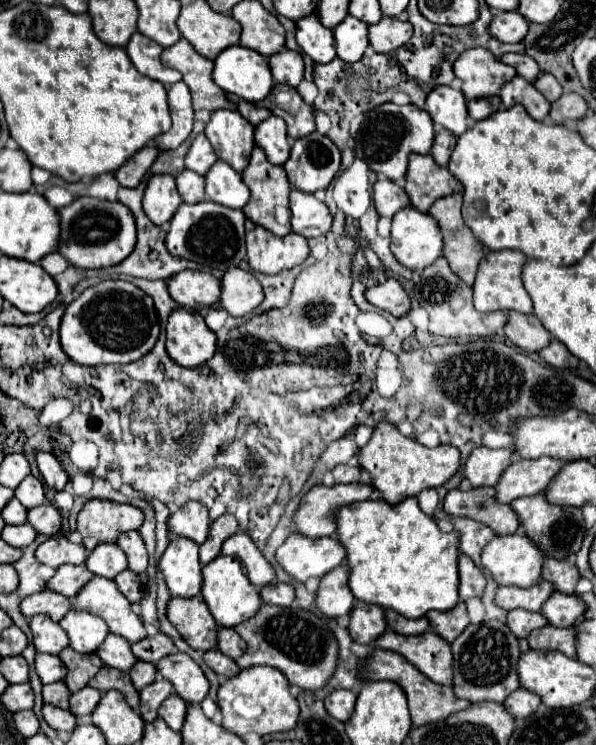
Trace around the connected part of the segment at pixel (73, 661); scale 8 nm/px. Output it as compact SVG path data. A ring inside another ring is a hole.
M63 648L57 654L63 662L63 666L67 668L67 676L63 678L65 686L71 692L77 692L81 688L87 686L87 682L99 672L99 668L103 666L97 654L77 654L71 648Z

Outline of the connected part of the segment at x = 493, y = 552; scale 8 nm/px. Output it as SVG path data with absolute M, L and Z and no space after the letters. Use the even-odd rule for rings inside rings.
M495 536L481 554L481 564L491 572L497 586L529 588L539 582L545 556L525 536Z

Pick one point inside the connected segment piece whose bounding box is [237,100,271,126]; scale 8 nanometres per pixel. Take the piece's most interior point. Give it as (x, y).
(254, 114)

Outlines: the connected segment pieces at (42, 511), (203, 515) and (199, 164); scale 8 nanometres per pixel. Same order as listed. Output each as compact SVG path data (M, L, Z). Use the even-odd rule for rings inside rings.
M41 504L27 510L27 524L31 524L37 534L53 536L61 530L61 516L53 504Z
M187 502L167 518L167 528L171 534L189 538L197 544L203 544L207 540L209 524L211 520L207 508L203 508L201 502Z
M199 134L193 140L193 144L191 144L191 148L189 148L187 156L185 156L185 168L193 170L197 174L207 174L207 170L215 162L217 162L217 154L215 154L213 146L209 144L209 140L207 140L205 134Z

